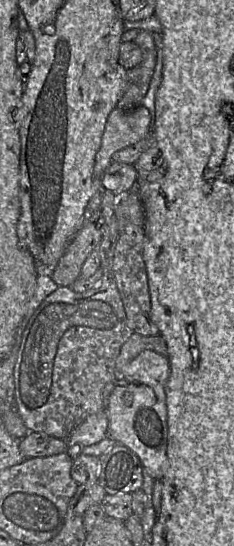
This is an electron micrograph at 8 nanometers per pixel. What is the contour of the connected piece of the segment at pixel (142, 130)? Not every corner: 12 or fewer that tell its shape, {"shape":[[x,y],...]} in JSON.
{"shape":[[115,108],[96,155],[102,179],[116,152],[146,138],[150,111]]}

